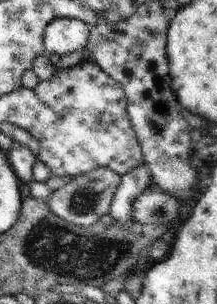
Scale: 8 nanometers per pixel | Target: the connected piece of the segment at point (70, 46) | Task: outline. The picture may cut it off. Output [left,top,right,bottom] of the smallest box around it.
[44,17,91,54]

